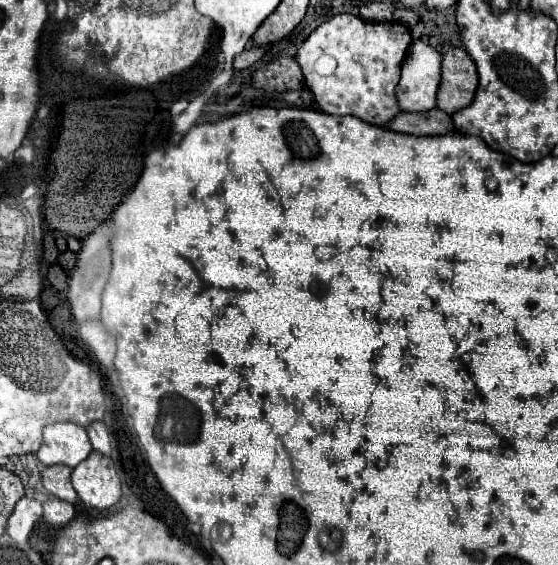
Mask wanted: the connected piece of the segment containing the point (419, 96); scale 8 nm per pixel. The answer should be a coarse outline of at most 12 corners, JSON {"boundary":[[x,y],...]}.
{"boundary":[[415,39],[403,61],[403,111],[429,111],[441,85],[441,53]]}

